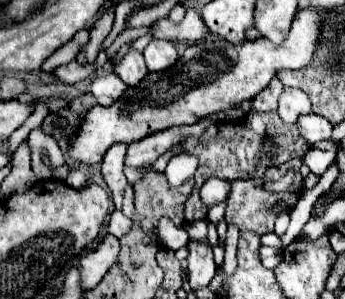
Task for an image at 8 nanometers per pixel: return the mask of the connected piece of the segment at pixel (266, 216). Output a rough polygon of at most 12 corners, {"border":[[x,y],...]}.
{"border":[[257,178],[235,180],[225,222],[240,232],[273,232],[291,192],[263,192]]}

